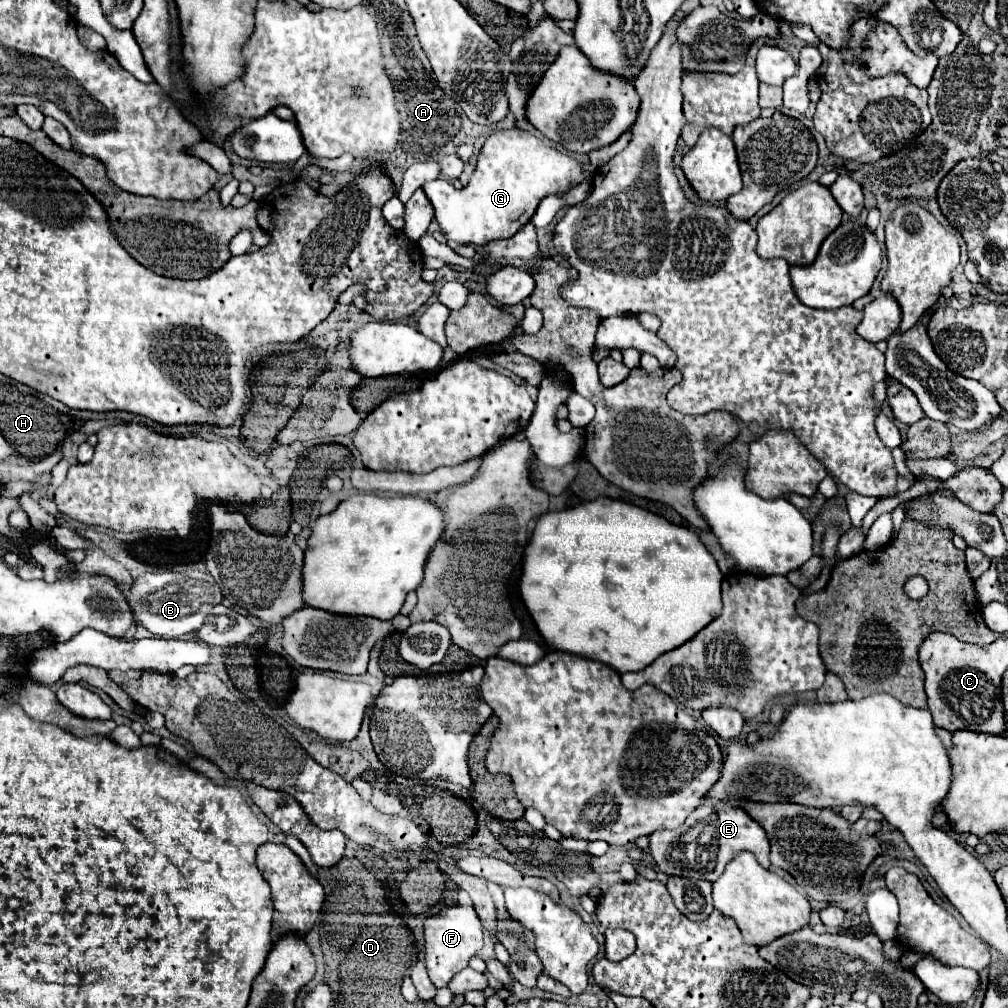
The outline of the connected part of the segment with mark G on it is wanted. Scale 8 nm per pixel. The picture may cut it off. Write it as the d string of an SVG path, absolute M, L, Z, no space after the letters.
M510 128L492 132L482 150L468 186L456 190L448 180L436 178L424 182L422 188L436 210L436 220L448 240L458 244L484 246L492 240L512 238L536 212L542 198L560 194L568 188L592 180L592 174L582 170L582 164L572 156L546 146L536 136Z

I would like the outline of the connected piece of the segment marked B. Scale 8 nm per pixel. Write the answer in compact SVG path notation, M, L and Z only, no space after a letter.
M206 572L140 574L132 584L118 582L118 588L136 616L134 622L158 638L180 638L182 634L196 632L204 622L204 616L222 602L220 586Z

